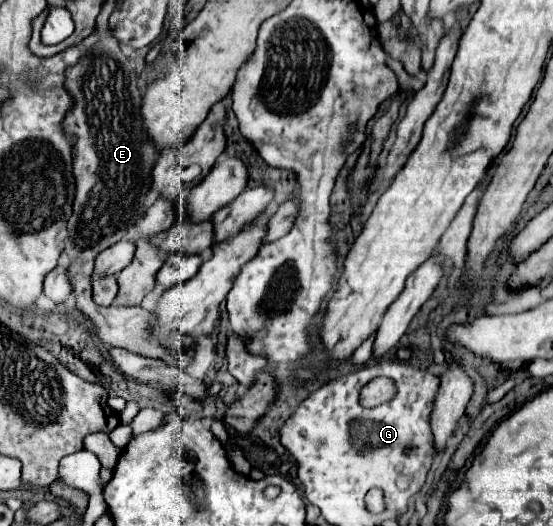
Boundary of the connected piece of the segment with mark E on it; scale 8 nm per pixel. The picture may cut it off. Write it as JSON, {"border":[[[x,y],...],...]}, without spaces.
{"border":[[[101,37],[91,49],[83,53],[83,59],[75,63],[75,67],[67,69],[67,91],[73,97],[73,107],[67,111],[61,127],[63,131],[73,137],[75,145],[71,147],[73,155],[73,175],[75,175],[75,203],[73,203],[73,217],[67,221],[69,237],[65,239],[65,253],[71,257],[71,265],[67,267],[67,277],[73,287],[73,295],[77,297],[77,309],[93,323],[97,337],[111,347],[123,347],[137,355],[163,359],[167,363],[175,363],[177,367],[185,367],[189,361],[189,355],[183,355],[181,359],[169,355],[163,347],[157,343],[151,343],[147,339],[147,313],[141,307],[99,307],[91,299],[91,273],[93,263],[99,251],[115,245],[121,241],[129,229],[131,223],[135,223],[137,209],[143,207],[145,197],[151,187],[151,169],[157,161],[157,147],[147,139],[141,119],[139,119],[139,103],[141,103],[141,91],[137,87],[137,75],[133,67],[129,65],[129,59],[123,55],[119,41],[115,37]]]}

